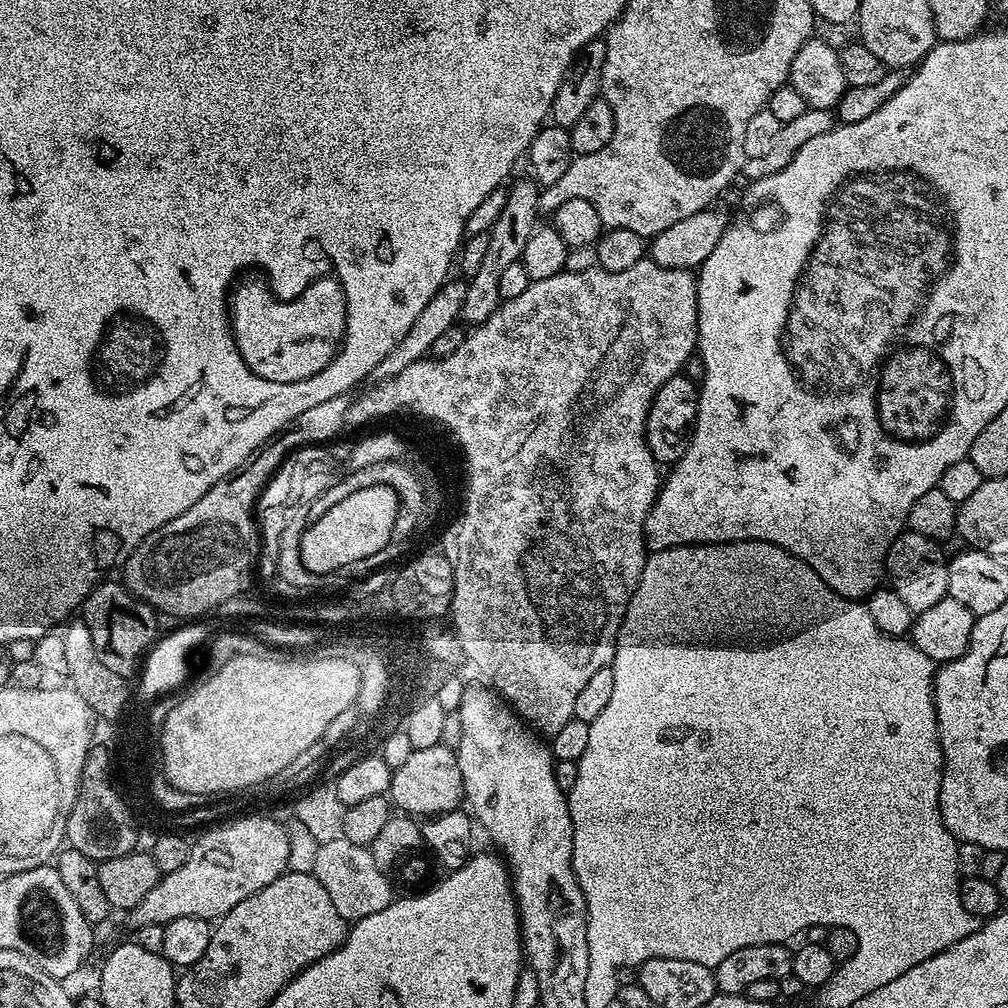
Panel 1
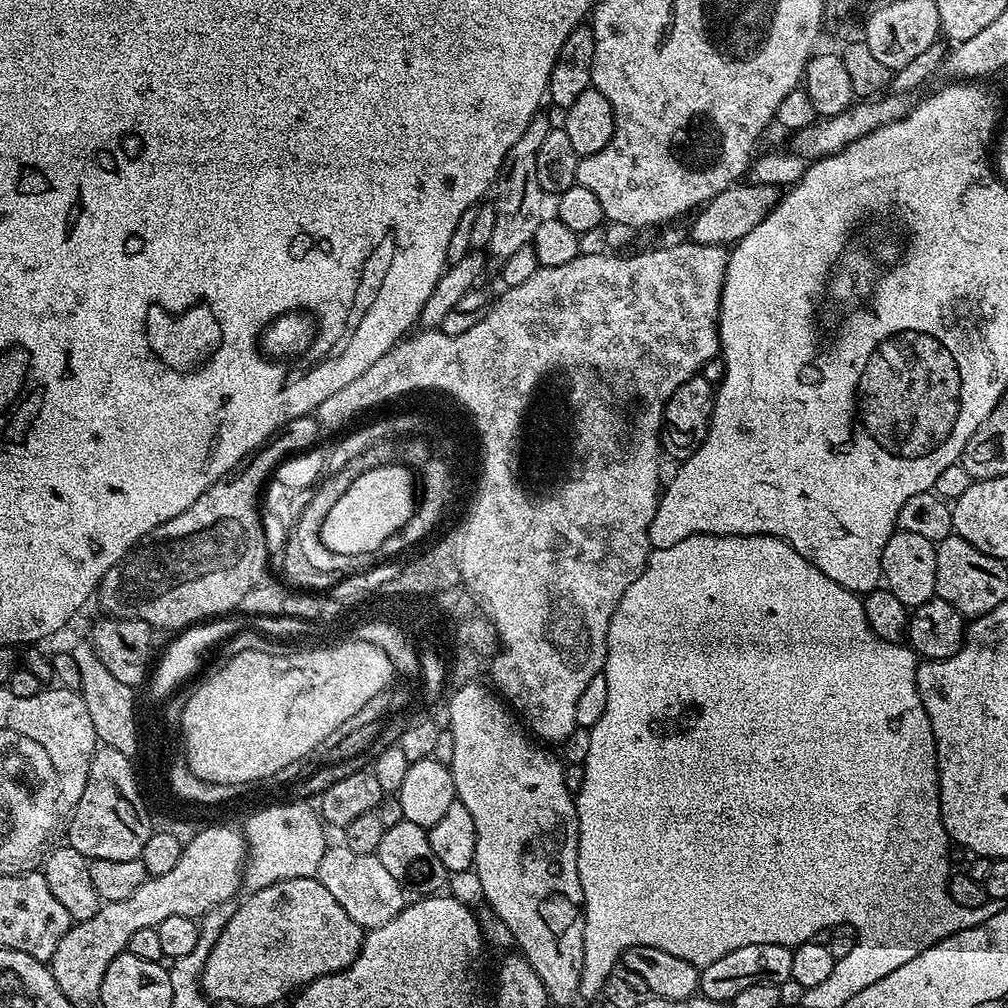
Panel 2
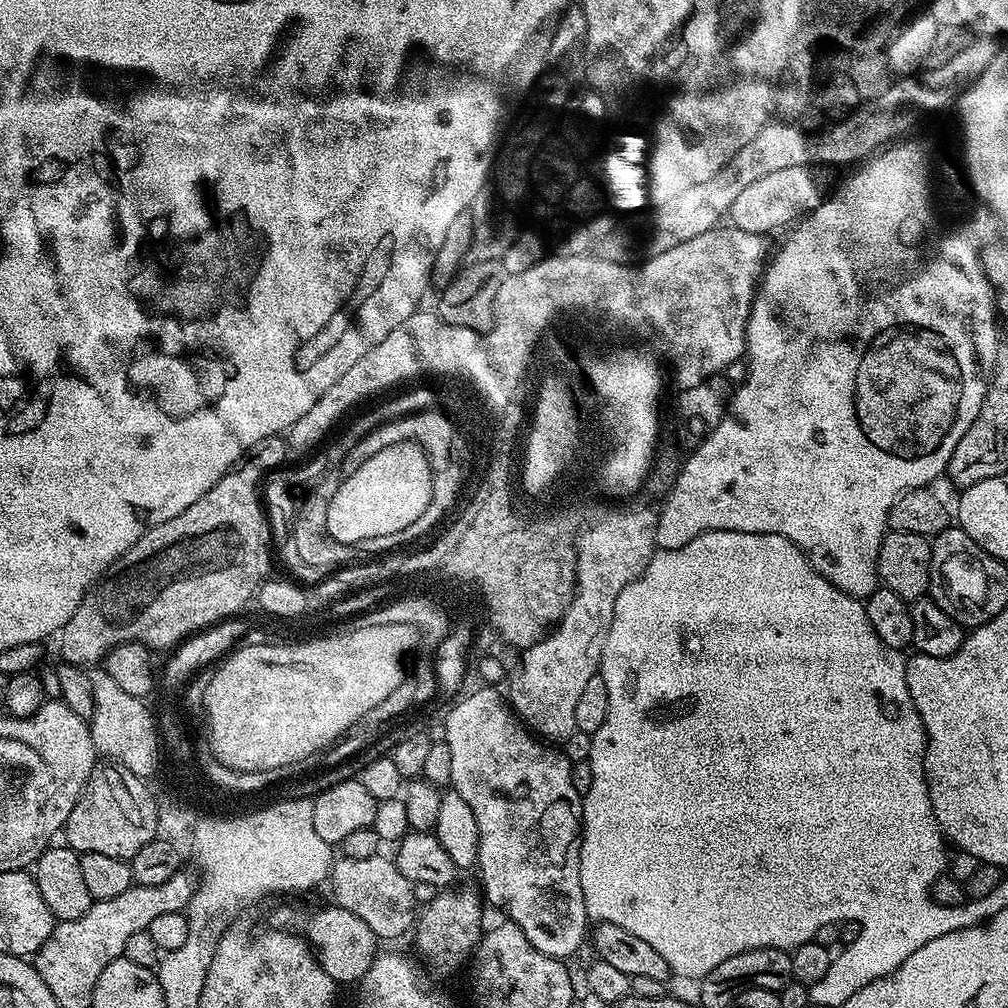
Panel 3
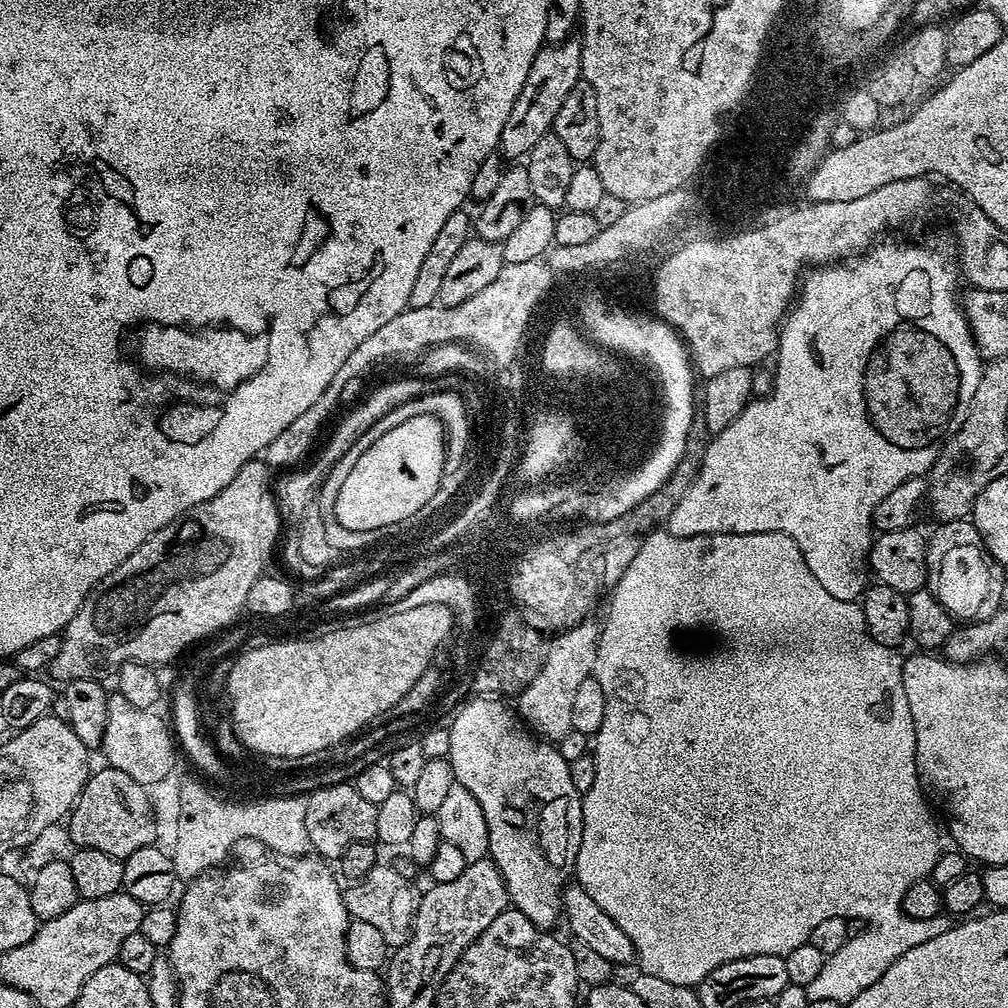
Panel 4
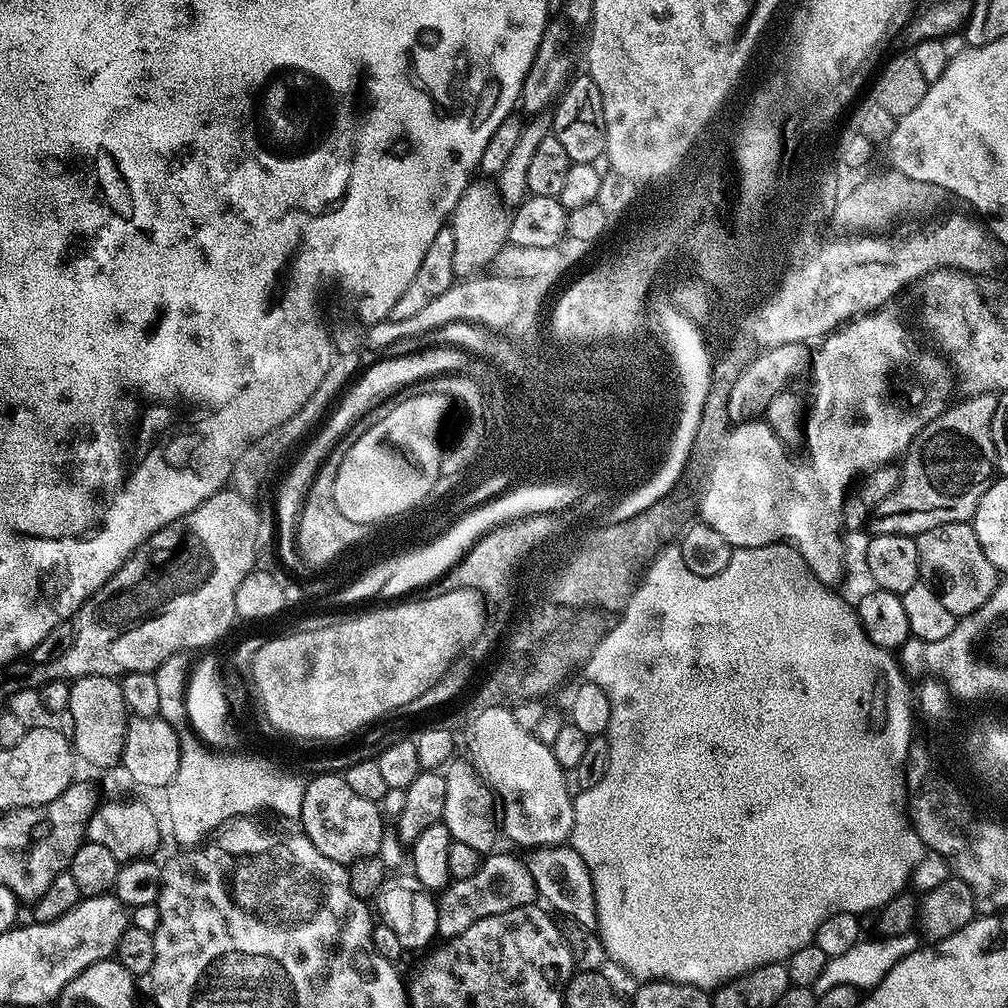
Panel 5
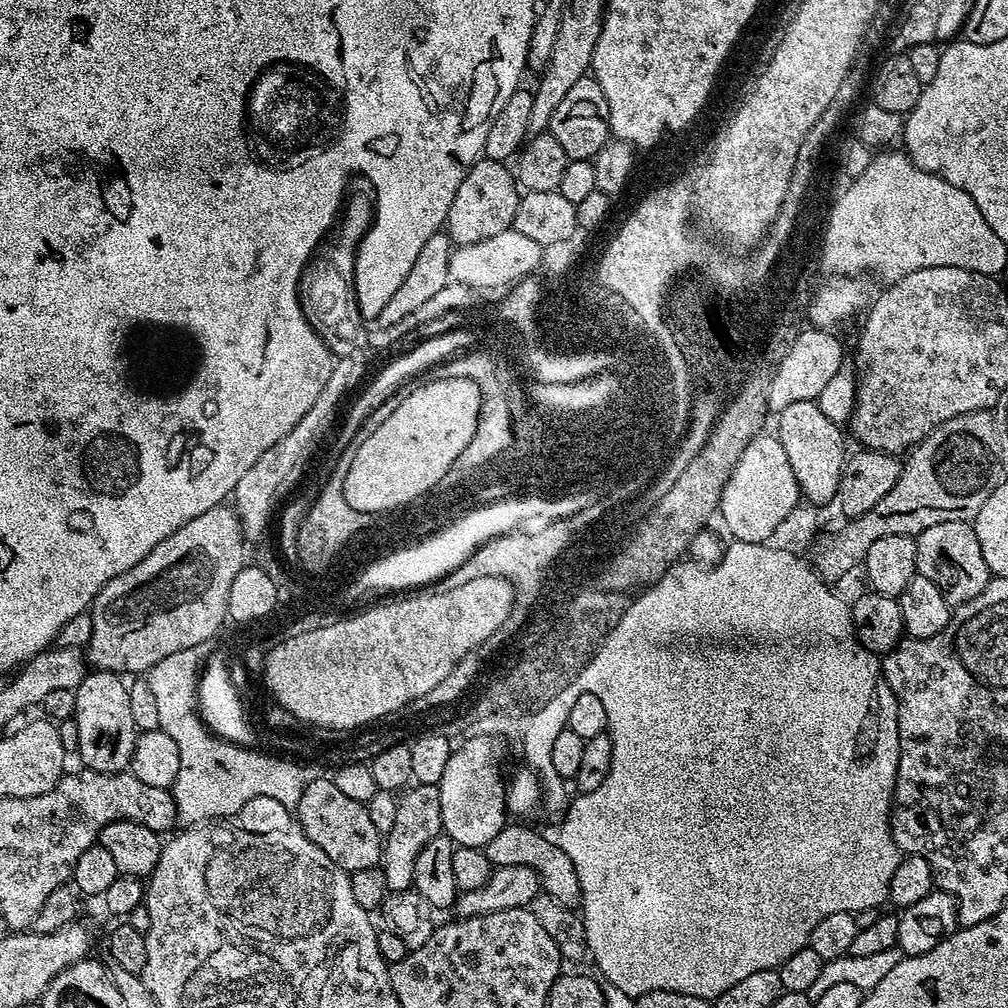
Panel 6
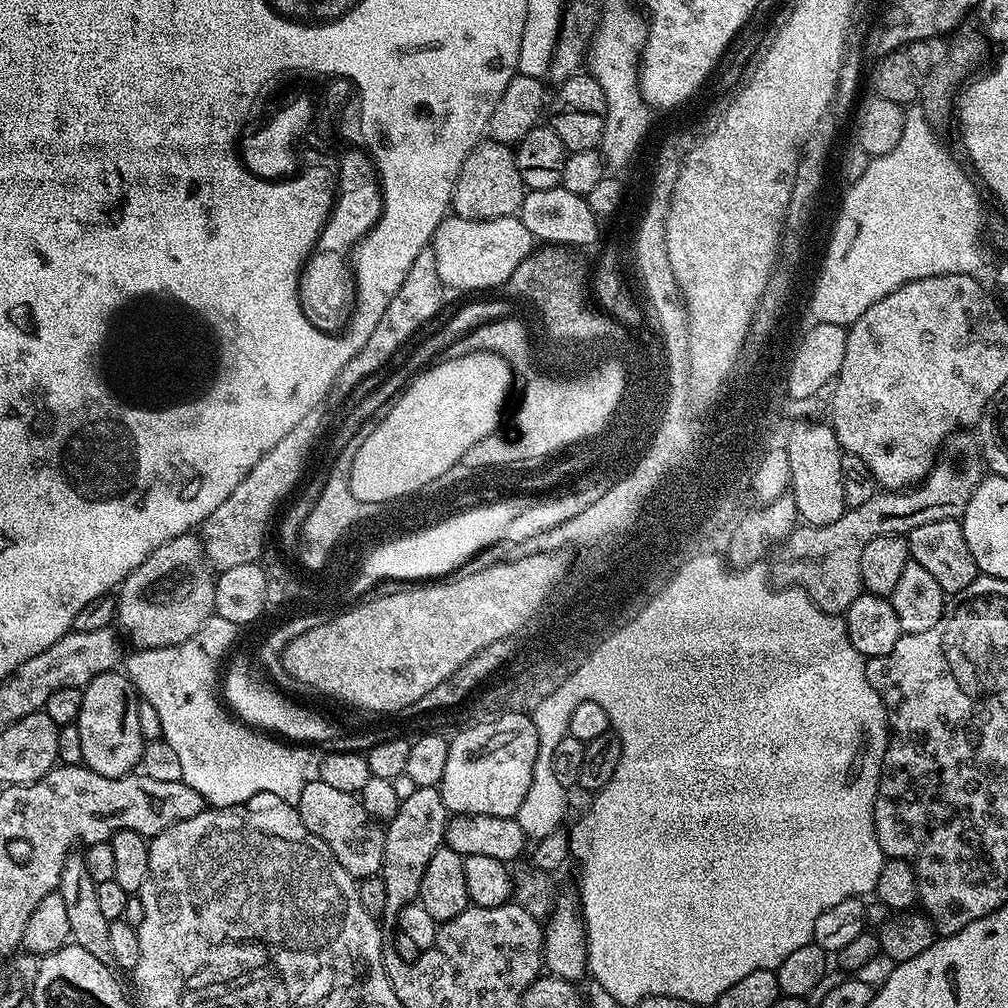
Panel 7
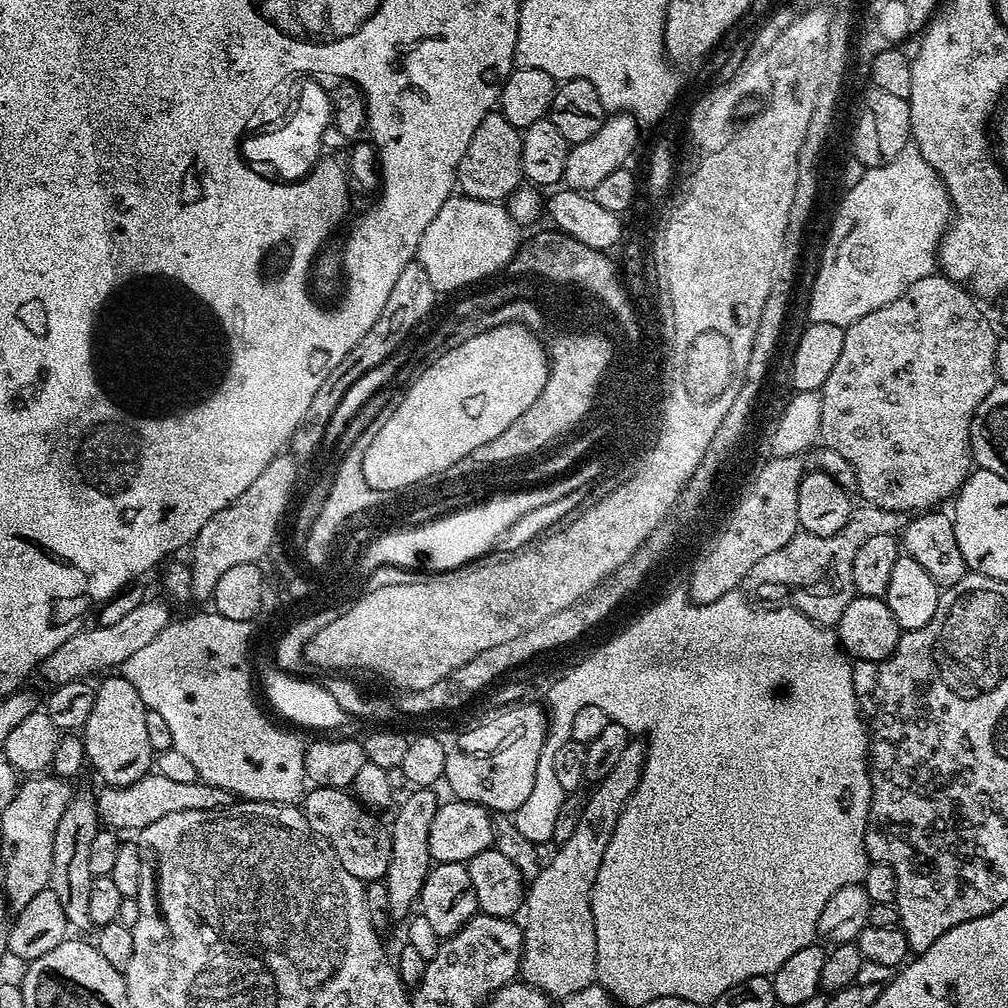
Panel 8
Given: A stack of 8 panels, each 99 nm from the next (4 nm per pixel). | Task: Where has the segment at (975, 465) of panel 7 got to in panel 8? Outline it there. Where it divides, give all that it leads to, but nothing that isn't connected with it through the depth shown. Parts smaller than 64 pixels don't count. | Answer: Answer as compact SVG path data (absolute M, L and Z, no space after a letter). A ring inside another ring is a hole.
M867 502L853 507L852 516L842 530L833 536L815 536L801 531L782 550L766 554L754 570L750 570L747 583L756 588L804 588L804 615L810 616L814 623L821 626L834 626L842 618L842 610L850 606L852 597L857 595L854 586L854 558L860 547L877 534L896 536L903 533L906 516L903 512L882 510Z

